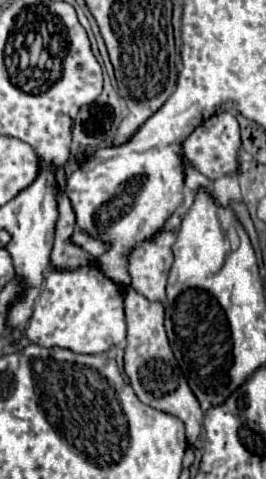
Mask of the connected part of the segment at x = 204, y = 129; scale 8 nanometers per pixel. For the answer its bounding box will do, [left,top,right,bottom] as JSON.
[183,112,241,180]

